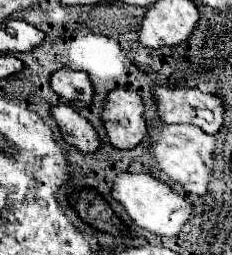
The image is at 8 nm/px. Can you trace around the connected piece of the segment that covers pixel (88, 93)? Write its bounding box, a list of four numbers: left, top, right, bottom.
[51,70,95,108]

